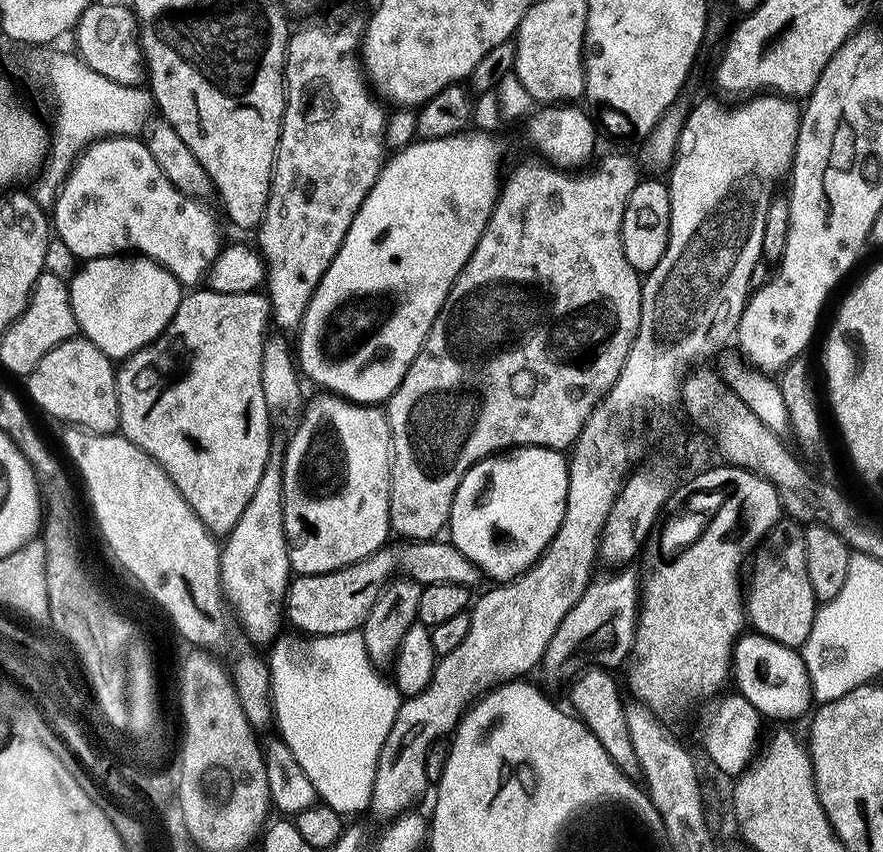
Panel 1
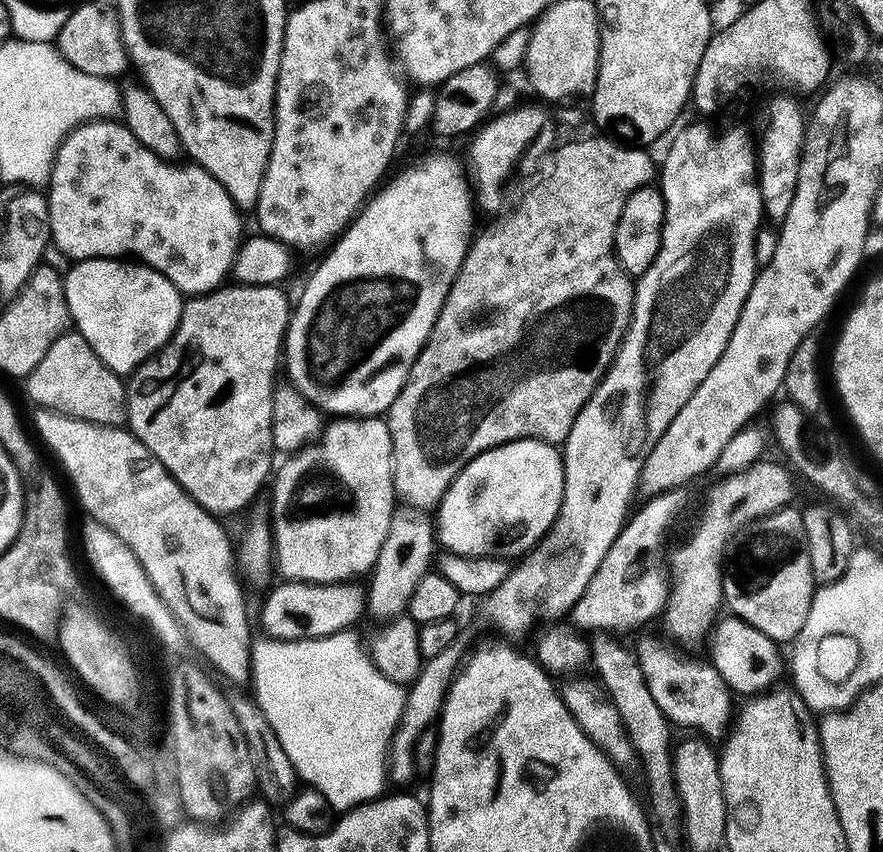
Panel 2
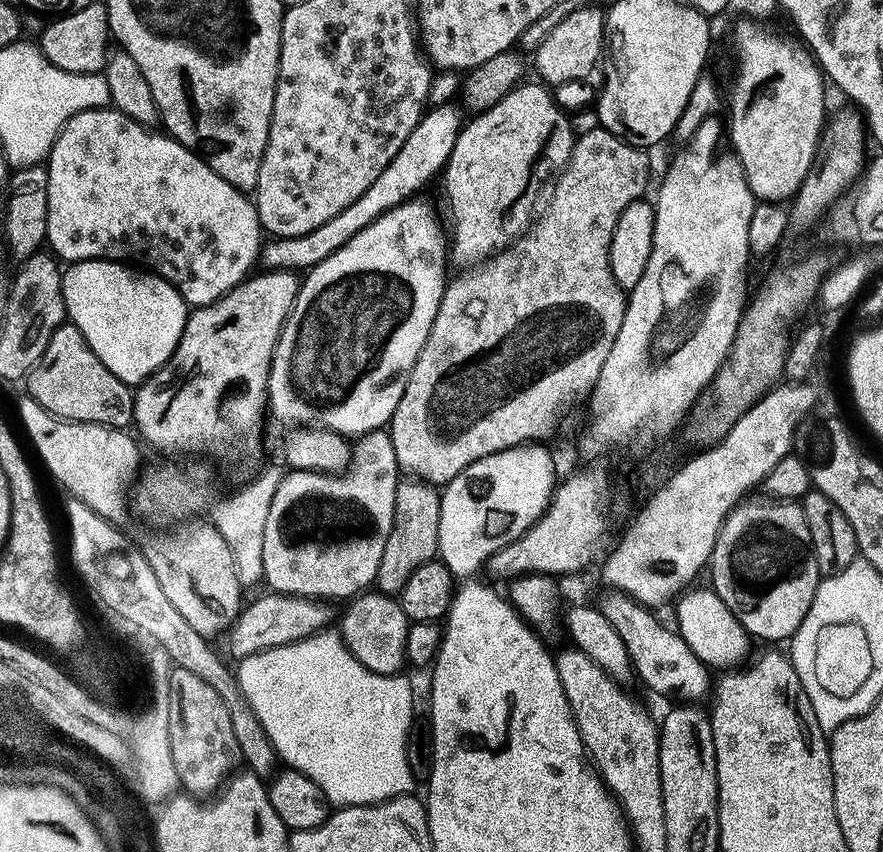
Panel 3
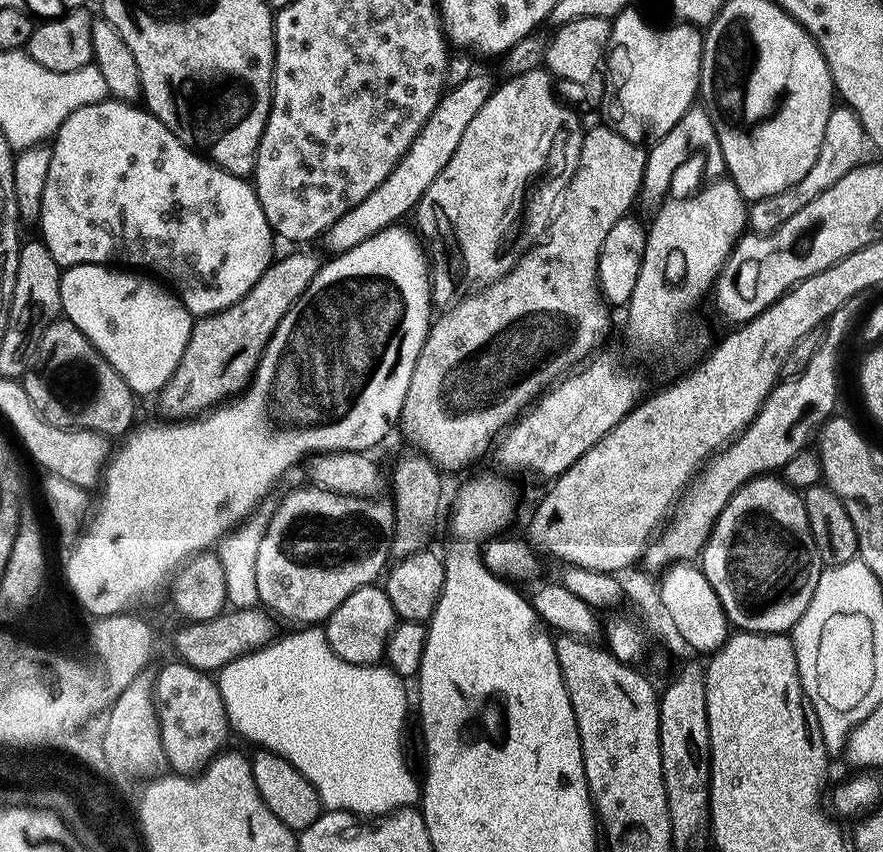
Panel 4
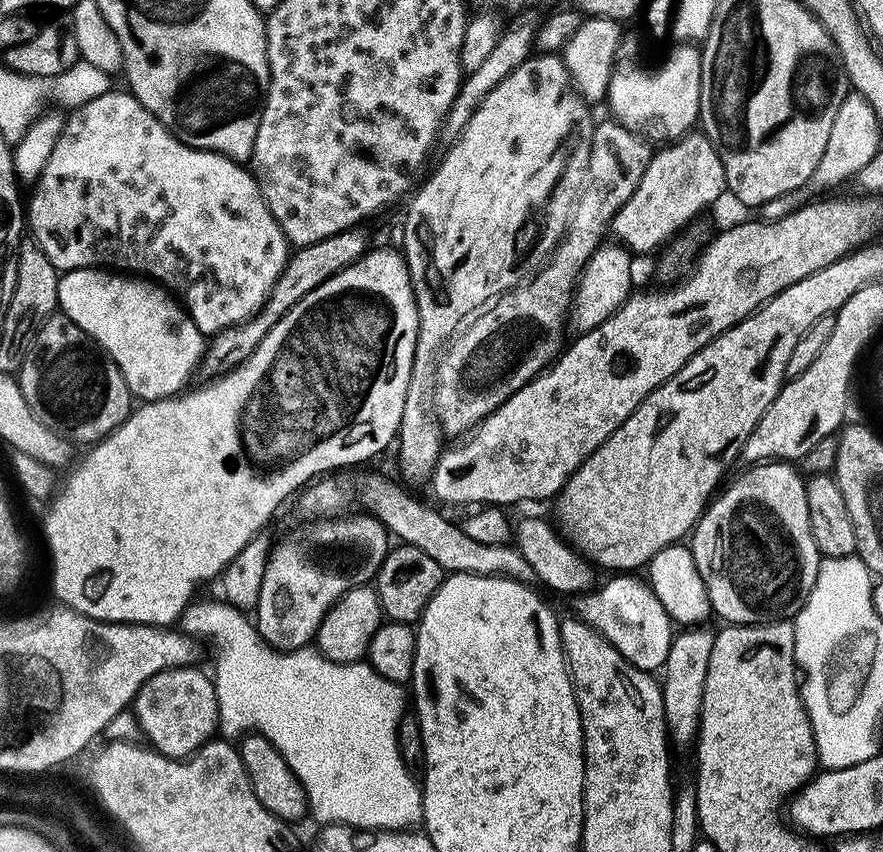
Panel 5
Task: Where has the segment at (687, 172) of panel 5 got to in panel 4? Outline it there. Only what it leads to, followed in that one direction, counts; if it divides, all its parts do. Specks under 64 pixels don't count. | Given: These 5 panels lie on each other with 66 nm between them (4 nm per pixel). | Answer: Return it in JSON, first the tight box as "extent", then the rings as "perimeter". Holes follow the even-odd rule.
{"extent":[639,106,726,210],"perimeter":[[[703,106],[689,108],[686,114],[682,114],[682,118],[678,118],[676,125],[665,136],[660,137],[647,149],[648,161],[644,171],[644,184],[641,186],[639,194],[642,204],[644,200],[646,207],[650,210],[656,210],[665,203],[666,197],[669,195],[669,193],[667,194],[668,187],[671,186],[676,171],[687,162],[688,155],[695,148],[708,148],[708,157],[704,160],[704,168],[709,172],[709,177],[720,178],[725,175],[726,161],[719,144],[716,142],[714,120],[709,109]]]}

